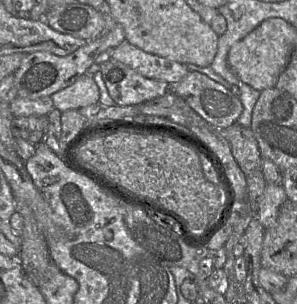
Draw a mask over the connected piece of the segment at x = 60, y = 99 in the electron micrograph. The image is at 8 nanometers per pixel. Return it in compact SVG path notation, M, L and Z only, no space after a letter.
M91 74L79 77L72 85L51 95L54 107L60 112L80 109L99 103L100 91Z

